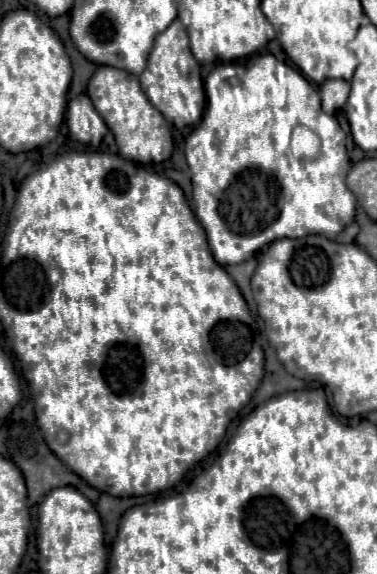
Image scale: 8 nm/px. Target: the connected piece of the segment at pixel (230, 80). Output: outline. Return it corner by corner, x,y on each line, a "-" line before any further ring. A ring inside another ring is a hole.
259,54
251,56
245,62
231,62
231,64
221,64
217,66
209,76
213,80
205,80
205,94
207,94
207,110
203,114
203,120
195,126
195,130
187,136
185,140
185,158
189,164
189,170
193,174
193,202
195,202
195,216
201,222
201,226
207,232
207,240
211,246
211,252
215,260
221,266
229,264
239,264
249,260
257,250
267,246
269,242
277,238
301,238
307,234
323,234
329,240
335,240
335,236
353,222
355,218
355,196
353,192
345,186
345,176
351,166
349,156
346,150
347,135
341,129
339,122
333,115
325,114
321,110
321,100
315,88
305,80
301,72
291,68
289,64
277,60
273,54

